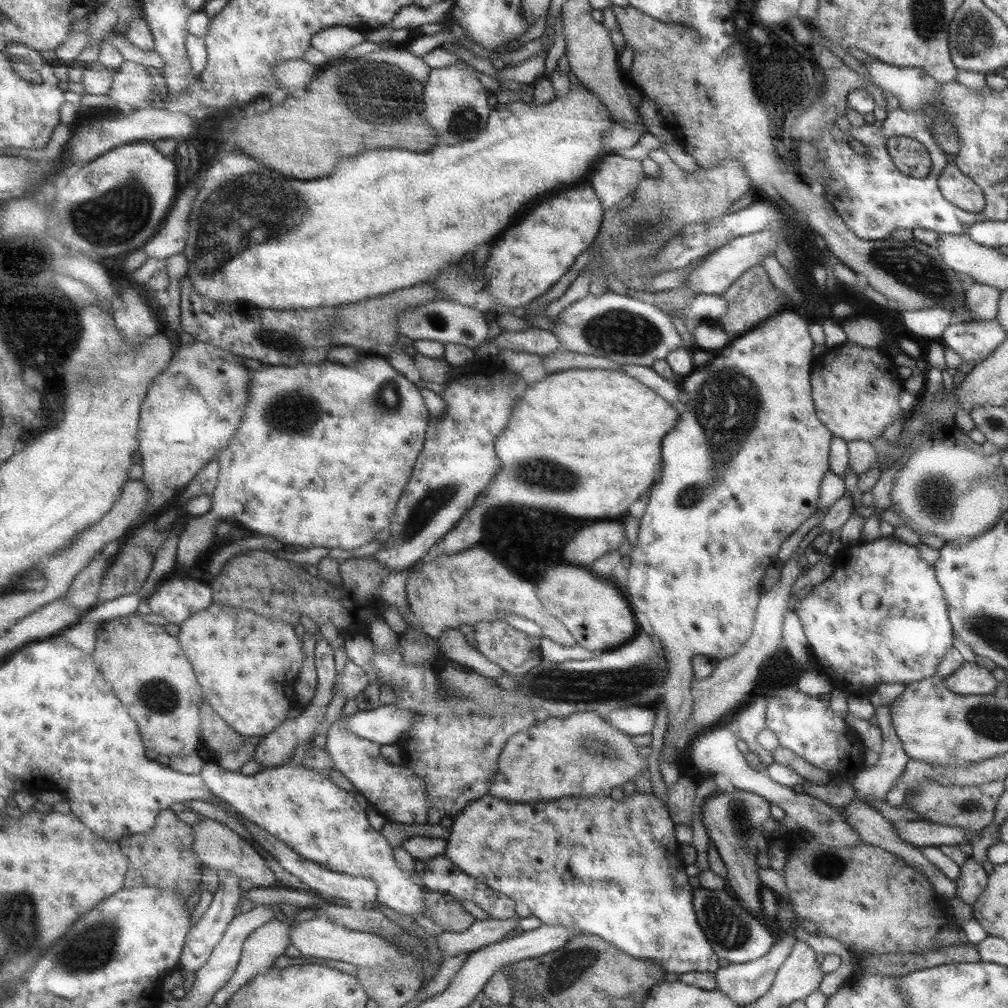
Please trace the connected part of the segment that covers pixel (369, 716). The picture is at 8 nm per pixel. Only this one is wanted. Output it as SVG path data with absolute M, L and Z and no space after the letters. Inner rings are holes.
M381 704L369 711L347 716L347 727L358 736L378 744L395 744L419 720L412 709Z

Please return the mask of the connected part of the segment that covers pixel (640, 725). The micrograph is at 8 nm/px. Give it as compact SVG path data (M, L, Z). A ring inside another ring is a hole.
M629 706L604 713L605 719L632 736L651 734L656 712L650 707Z

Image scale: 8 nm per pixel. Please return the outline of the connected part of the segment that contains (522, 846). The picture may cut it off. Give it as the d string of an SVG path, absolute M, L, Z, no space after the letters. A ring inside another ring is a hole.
M637 791L635 795L624 797L622 801L611 797L563 797L559 800L536 803L512 803L512 801L496 798L486 794L474 802L470 802L458 816L454 816L452 831L447 839L445 855L465 874L476 878L489 888L502 892L512 900L524 902L532 915L537 916L547 925L560 925L569 929L580 929L585 934L600 936L630 956L653 960L665 972L678 975L686 972L715 972L720 967L719 956L708 942L698 918L693 910L694 889L689 884L686 873L687 864L681 859L681 845L675 838L675 823L670 819L670 812L654 794L647 795Z

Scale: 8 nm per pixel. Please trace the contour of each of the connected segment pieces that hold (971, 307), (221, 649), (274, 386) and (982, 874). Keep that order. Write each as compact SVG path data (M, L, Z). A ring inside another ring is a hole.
M972 283L965 289L967 309L972 320L986 321L997 319L998 301L1001 290L982 283Z
M211 604L206 610L197 612L187 618L180 625L180 632L178 633L178 640L180 646L183 648L185 655L192 661L194 672L198 682L202 685L205 694L205 700L208 704L212 705L212 708L236 731L238 734L244 736L265 736L269 732L272 732L279 724L282 724L288 716L290 708L298 705L295 690L293 689L294 681L300 672L301 666L305 661L303 655L302 638L295 633L295 628L288 625L283 620L276 620L275 618L268 618L266 616L260 616L251 610L238 610L225 604Z
M360 358L354 366L346 364L332 364L327 360L320 364L297 364L296 366L274 366L253 371L248 388L249 401L237 430L236 436L223 448L216 458L220 463L219 481L212 496L211 509L203 515L192 517L187 520L184 530L179 536L177 554L173 574L182 574L186 568L192 568L196 560L210 550L210 546L216 540L215 526L221 520L233 519L243 524L250 533L266 534L274 536L276 540L285 545L300 545L310 548L311 546L323 546L326 548L344 548L353 551L364 544L375 540L380 531L388 531L392 519L395 518L396 505L405 491L418 455L423 449L425 432L428 428L431 414L427 410L424 398L421 394L421 386L410 382L400 372L394 370L383 358Z
M972 856L964 863L961 872L960 878L955 881L955 897L962 900L964 904L973 907L979 896L984 892L989 876L984 870L984 864L977 863Z

